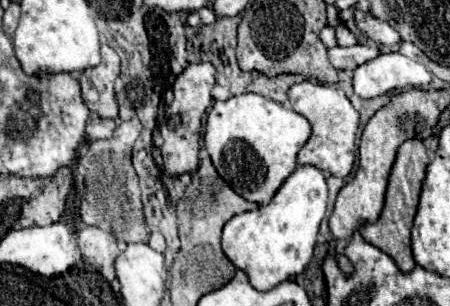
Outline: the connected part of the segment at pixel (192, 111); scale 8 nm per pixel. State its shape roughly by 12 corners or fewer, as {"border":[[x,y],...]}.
{"border":[[188,65],[162,127],[164,173],[196,173],[216,69]]}

